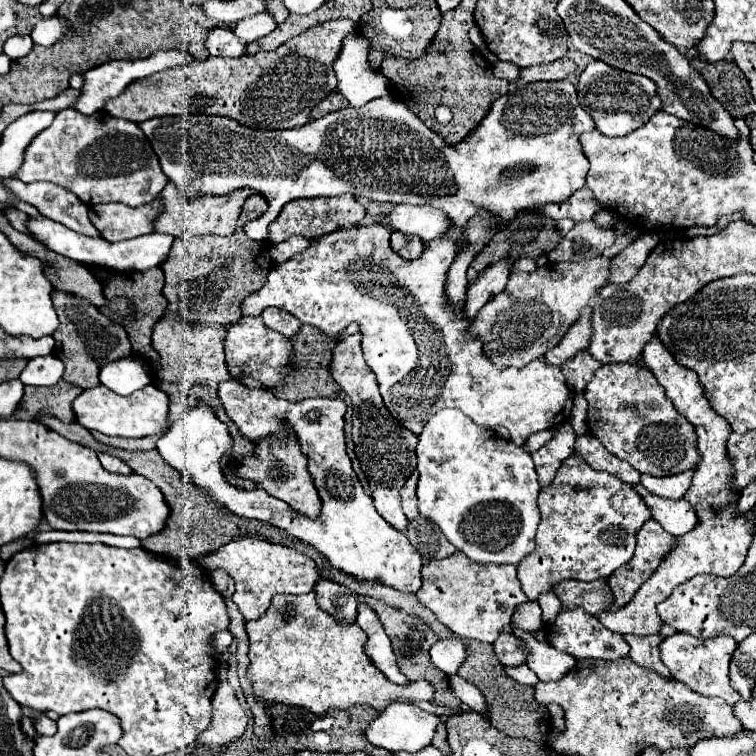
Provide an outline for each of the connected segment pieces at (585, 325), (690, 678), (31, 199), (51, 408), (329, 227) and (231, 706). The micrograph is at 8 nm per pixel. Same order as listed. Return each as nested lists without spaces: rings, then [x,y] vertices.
[[[592,305],[580,311],[578,321],[568,329],[568,333],[562,337],[562,341],[556,347],[548,349],[544,359],[548,365],[562,367],[562,363],[572,359],[576,353],[588,349],[590,339],[592,339]]]
[[[674,633],[672,637],[666,637],[660,645],[660,659],[668,667],[670,675],[694,689],[700,695],[714,695],[722,697],[728,705],[736,705],[740,701],[740,695],[730,685],[728,675],[728,663],[738,643],[732,637],[712,637],[712,639],[696,639],[688,633]]]
[[[4,179],[4,185],[20,199],[34,205],[40,211],[40,215],[56,223],[62,223],[76,233],[98,237],[96,229],[90,225],[90,219],[86,215],[88,207],[82,205],[82,201],[78,201],[78,197],[68,189],[54,183],[42,183],[42,181],[22,183],[18,179]]]
[[[60,381],[54,387],[26,387],[22,397],[22,407],[12,415],[18,419],[34,419],[36,413],[48,411],[56,419],[64,423],[72,423],[76,419],[72,401],[82,393],[78,385],[68,381]]]
[[[336,195],[336,197],[314,197],[314,199],[294,199],[286,203],[280,215],[270,223],[270,243],[282,243],[290,235],[302,235],[306,239],[316,239],[326,233],[332,233],[340,227],[354,227],[366,215],[366,209],[352,195]]]
[[[224,681],[220,685],[222,687],[218,687],[212,697],[212,705],[214,705],[212,721],[208,729],[198,735],[200,743],[212,745],[212,747],[222,747],[230,743],[232,739],[242,737],[248,725],[248,717],[244,709],[240,707],[230,683]]]

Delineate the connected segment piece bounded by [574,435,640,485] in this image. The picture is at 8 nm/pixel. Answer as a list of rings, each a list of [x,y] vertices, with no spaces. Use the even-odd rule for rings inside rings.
[[[582,435],[576,439],[576,455],[580,455],[590,467],[598,469],[598,471],[606,471],[616,475],[620,481],[636,485],[640,483],[640,473],[626,461],[614,457],[612,453],[608,453],[604,449],[604,445],[592,437],[592,435]]]

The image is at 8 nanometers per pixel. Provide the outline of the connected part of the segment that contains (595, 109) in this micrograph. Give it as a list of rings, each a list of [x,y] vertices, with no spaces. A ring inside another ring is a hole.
[[[592,61],[578,79],[578,103],[596,123],[596,129],[608,137],[626,135],[632,129],[644,125],[656,111],[660,111],[660,101],[656,95],[656,85],[636,73],[626,73],[604,61]]]

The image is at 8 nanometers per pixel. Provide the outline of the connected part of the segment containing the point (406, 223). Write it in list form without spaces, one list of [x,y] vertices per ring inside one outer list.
[[[396,205],[390,213],[384,215],[380,223],[384,227],[390,227],[392,231],[418,235],[422,241],[430,241],[444,233],[448,221],[440,209],[434,209],[430,205]]]

